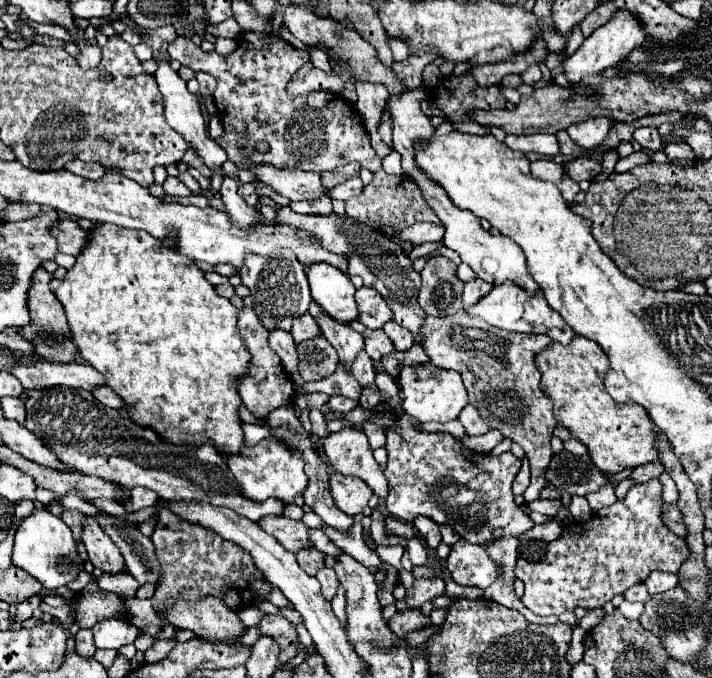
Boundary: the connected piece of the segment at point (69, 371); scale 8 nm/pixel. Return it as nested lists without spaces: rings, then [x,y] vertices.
[[[36,362],[30,366],[14,366],[10,370],[26,390],[42,390],[52,386],[70,386],[92,390],[94,386],[104,384],[104,376],[100,376],[88,364],[58,364],[58,362]]]

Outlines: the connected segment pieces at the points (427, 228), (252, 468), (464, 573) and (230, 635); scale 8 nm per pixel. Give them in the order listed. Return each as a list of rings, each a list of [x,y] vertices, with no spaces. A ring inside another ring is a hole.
[[[418,222],[400,232],[402,240],[414,242],[416,246],[420,246],[424,242],[442,242],[442,236],[444,236],[444,226],[432,224],[432,222]]]
[[[264,438],[258,444],[243,446],[238,456],[228,458],[228,466],[242,486],[246,498],[264,502],[266,498],[278,498],[288,504],[304,506],[302,492],[308,486],[308,476],[304,472],[304,462],[298,450],[292,450],[286,442],[276,442],[276,438]]]
[[[458,540],[452,546],[450,556],[446,558],[446,568],[456,584],[476,586],[480,590],[486,590],[498,578],[498,568],[492,558],[484,554],[480,546],[466,540]]]
[[[200,598],[198,602],[180,600],[168,610],[166,618],[176,628],[190,630],[212,644],[240,644],[240,636],[246,630],[238,614],[218,598]]]

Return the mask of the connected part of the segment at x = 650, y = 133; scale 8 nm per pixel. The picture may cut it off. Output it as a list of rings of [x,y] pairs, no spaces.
[[[638,128],[634,132],[634,140],[640,142],[642,148],[650,148],[650,150],[662,150],[664,148],[664,142],[662,142],[656,128]]]

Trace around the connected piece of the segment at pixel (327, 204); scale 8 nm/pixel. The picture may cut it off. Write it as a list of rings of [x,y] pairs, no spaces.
[[[318,198],[318,200],[312,200],[312,202],[292,202],[290,208],[298,214],[320,214],[320,216],[326,216],[326,214],[332,214],[332,200],[330,198]]]

